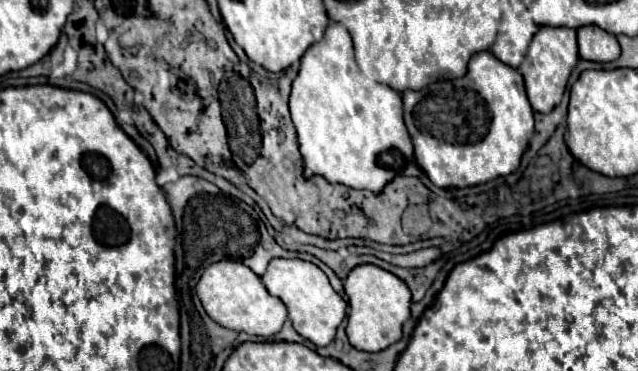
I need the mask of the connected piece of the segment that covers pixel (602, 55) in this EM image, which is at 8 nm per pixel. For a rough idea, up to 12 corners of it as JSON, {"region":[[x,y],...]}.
{"region":[[598,26],[578,30],[582,60],[604,64],[620,56],[616,36]]}

